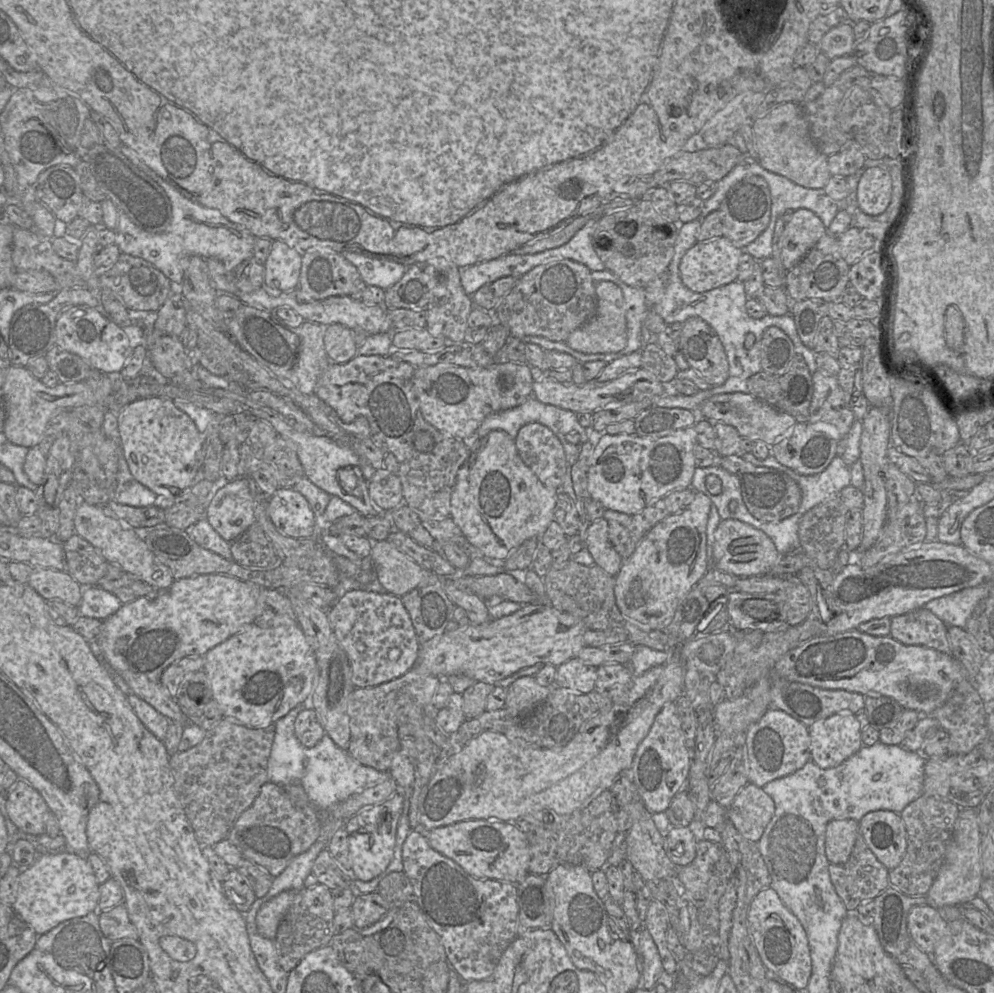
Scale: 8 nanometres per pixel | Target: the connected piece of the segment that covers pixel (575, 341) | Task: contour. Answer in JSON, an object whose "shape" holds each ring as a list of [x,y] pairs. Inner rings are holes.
{"shape":[[[612,281],[595,283],[597,308],[595,315],[585,324],[575,329],[567,338],[566,344],[581,353],[618,353],[627,344],[625,302],[622,290]]]}

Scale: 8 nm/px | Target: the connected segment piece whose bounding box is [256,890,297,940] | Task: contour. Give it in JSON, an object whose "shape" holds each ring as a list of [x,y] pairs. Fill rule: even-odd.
{"shape":[[[283,891],[262,905],[256,916],[256,925],[261,936],[275,939],[278,927],[292,904],[296,891]]]}

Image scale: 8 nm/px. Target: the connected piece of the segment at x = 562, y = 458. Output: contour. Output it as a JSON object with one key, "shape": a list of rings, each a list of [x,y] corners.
{"shape":[[[540,423],[523,425],[514,438],[522,461],[548,488],[561,490],[567,460],[559,438]]]}

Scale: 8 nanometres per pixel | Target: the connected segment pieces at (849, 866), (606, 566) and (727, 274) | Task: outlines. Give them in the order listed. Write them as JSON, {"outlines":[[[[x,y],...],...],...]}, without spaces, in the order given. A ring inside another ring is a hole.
{"outlines":[[[[860,832],[848,861],[829,865],[831,881],[849,913],[890,886],[889,871],[868,847]]],[[[604,517],[589,524],[586,546],[593,556],[595,564],[609,575],[616,577],[623,564],[623,557],[609,540],[608,521]]],[[[724,236],[696,242],[680,261],[681,281],[698,293],[736,281],[742,252]]]]}

